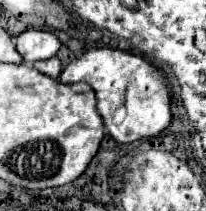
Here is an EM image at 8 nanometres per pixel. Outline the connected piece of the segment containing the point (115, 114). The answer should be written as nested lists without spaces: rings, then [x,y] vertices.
[[[92,48],[80,58],[72,60],[58,78],[64,84],[86,82],[96,92],[96,108],[104,120],[104,128],[116,142],[134,142],[144,136],[160,134],[172,120],[170,96],[160,72],[140,56],[112,50]]]

